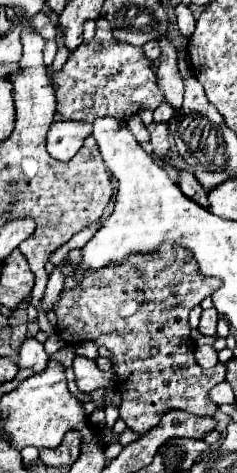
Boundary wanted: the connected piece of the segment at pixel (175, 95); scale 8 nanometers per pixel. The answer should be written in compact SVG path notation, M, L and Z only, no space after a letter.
M162 34L158 38L158 44L162 48L160 54L160 66L156 70L156 82L160 86L160 90L164 92L164 100L172 106L172 108L180 108L182 106L182 94L184 94L184 84L182 84L182 76L178 72L176 66L176 46L172 44L172 40Z

